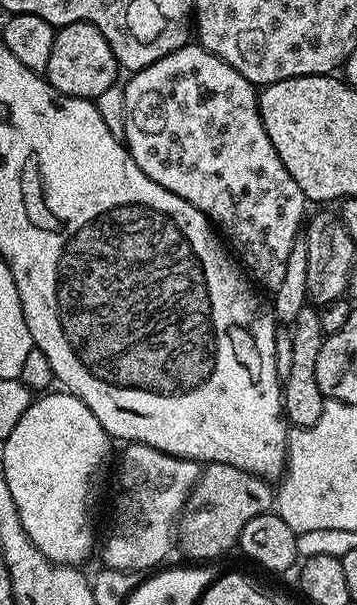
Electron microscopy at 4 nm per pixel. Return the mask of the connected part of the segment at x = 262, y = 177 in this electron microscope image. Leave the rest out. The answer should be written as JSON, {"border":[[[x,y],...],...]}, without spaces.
{"border":[[[187,43],[185,47],[170,52],[164,59],[157,60],[156,63],[137,70],[131,77],[133,78],[123,86],[125,95],[124,143],[132,155],[136,167],[140,167],[140,171],[148,175],[148,179],[160,183],[160,187],[172,191],[172,195],[180,196],[180,199],[192,203],[194,207],[205,214],[211,224],[223,235],[229,246],[242,253],[240,259],[243,266],[247,269],[249,276],[261,288],[266,287],[268,291],[278,289],[287,271],[288,256],[290,256],[292,247],[301,232],[306,217],[304,209],[308,207],[308,202],[300,189],[300,185],[296,183],[292,175],[289,175],[283,160],[280,159],[271,139],[268,138],[263,121],[260,119],[257,88],[228,63],[196,43]]]}

